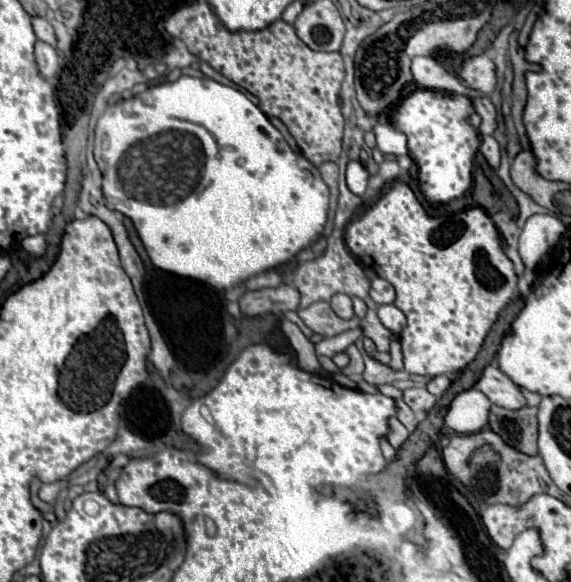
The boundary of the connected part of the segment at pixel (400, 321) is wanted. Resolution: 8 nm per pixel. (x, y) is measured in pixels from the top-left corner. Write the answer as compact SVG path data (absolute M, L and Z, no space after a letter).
M388 304L388 306L380 306L378 308L378 318L380 322L394 334L400 334L402 328L406 326L406 316L402 310L398 310L394 304Z

